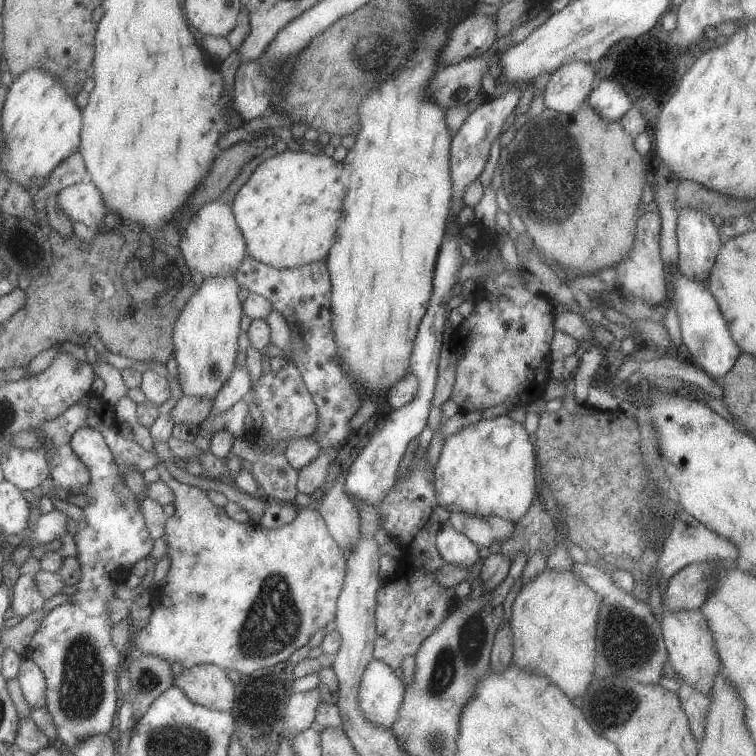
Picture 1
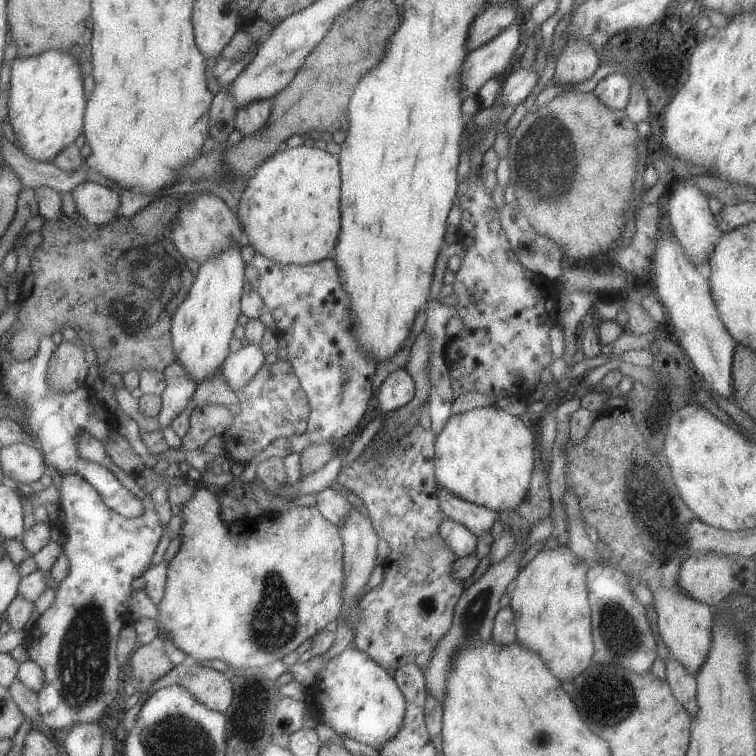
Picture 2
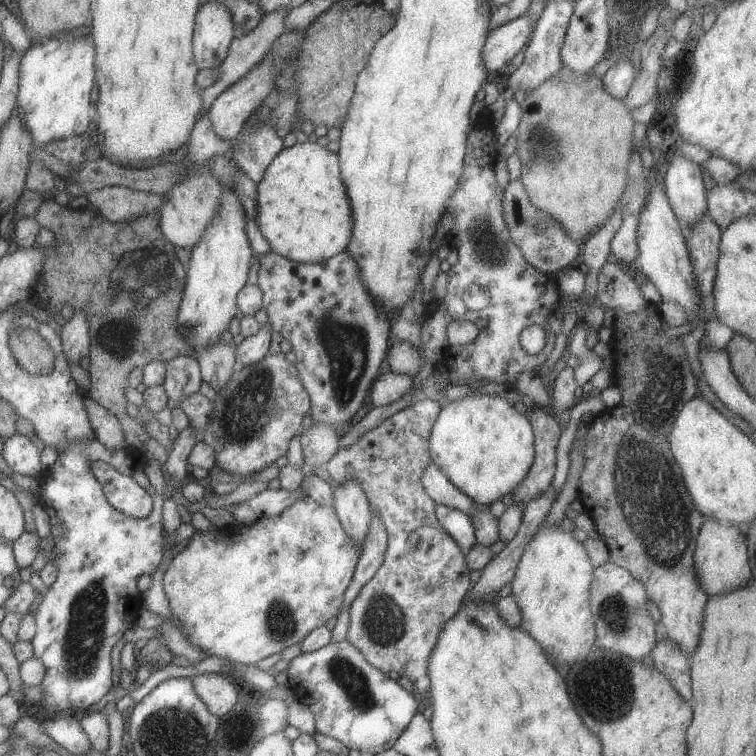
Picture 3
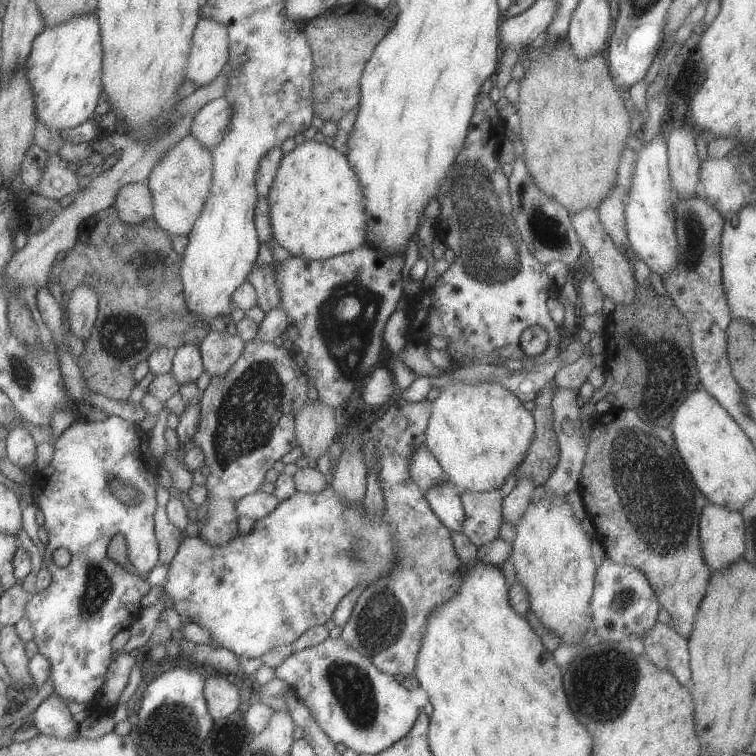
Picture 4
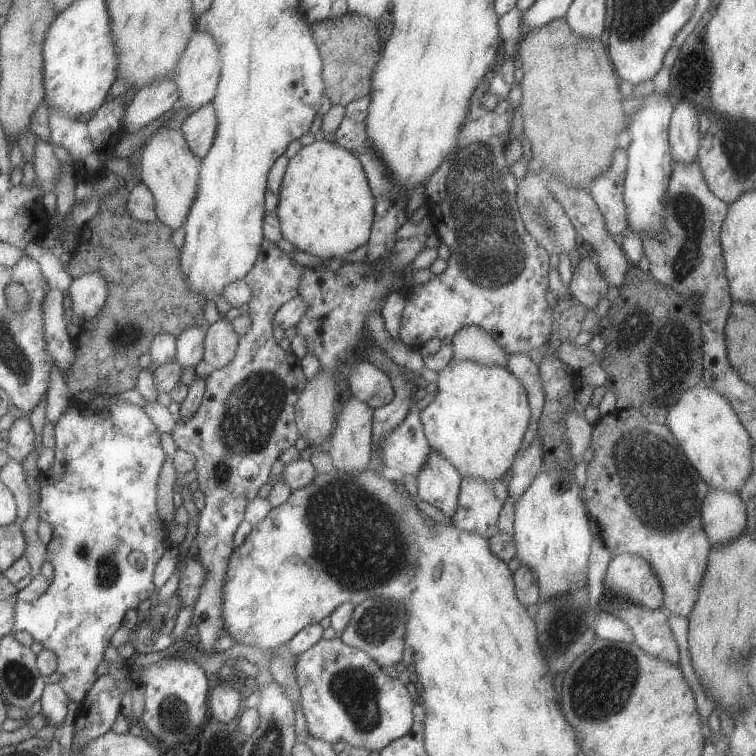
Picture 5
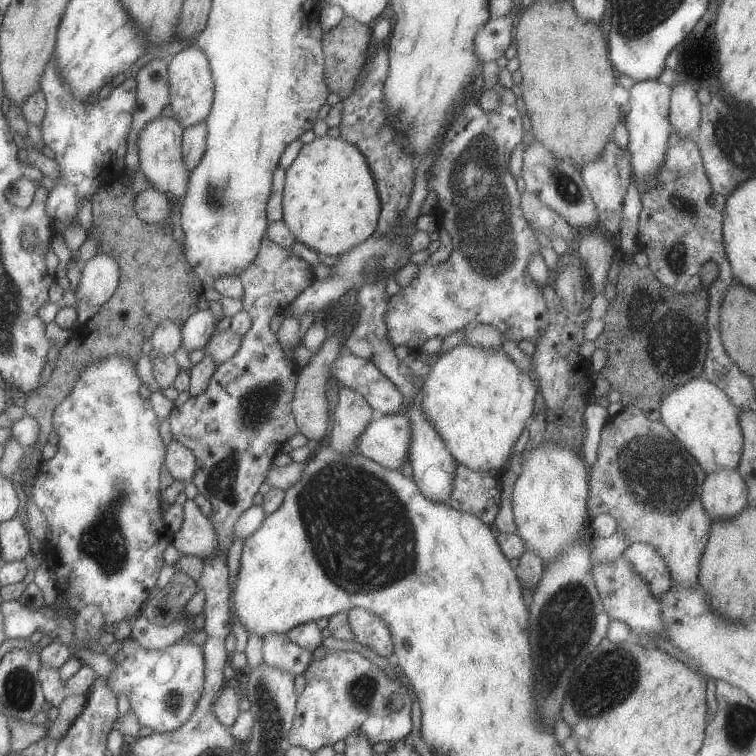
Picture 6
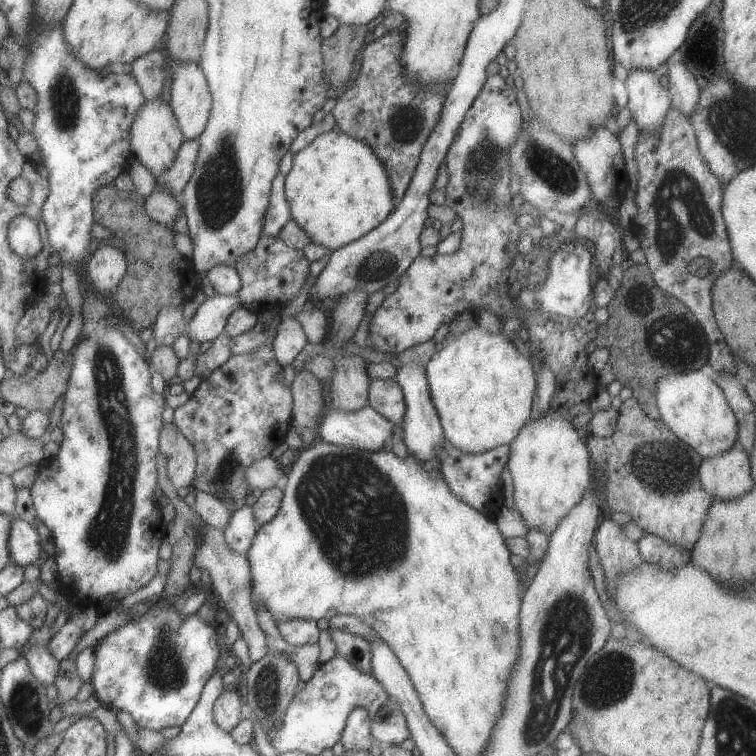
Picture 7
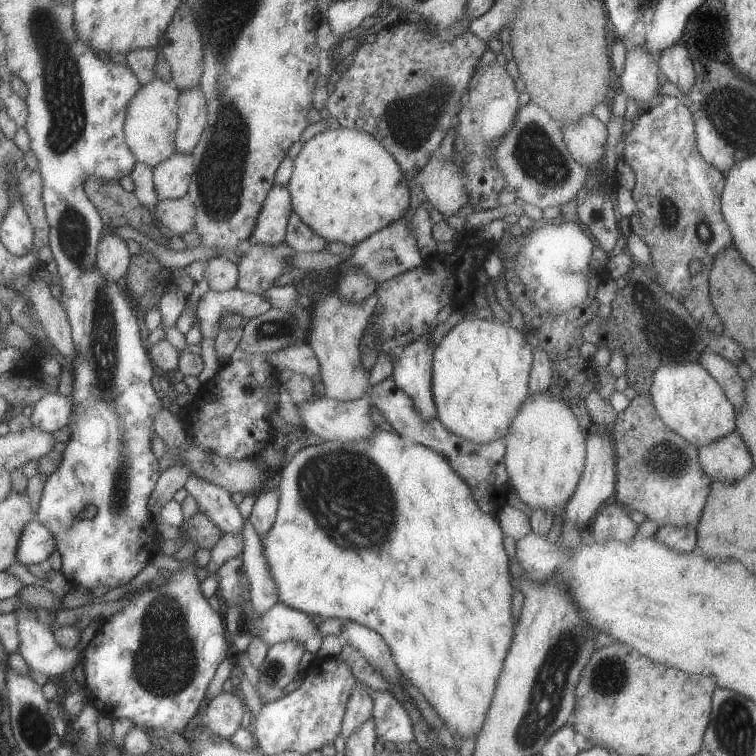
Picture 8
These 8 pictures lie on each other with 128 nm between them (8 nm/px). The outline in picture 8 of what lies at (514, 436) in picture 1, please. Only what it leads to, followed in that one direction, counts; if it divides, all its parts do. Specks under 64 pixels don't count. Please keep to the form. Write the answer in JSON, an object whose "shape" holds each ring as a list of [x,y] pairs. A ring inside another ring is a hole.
{"shape":[[[471,318],[471,320],[463,319],[461,322],[454,325],[449,331],[441,338],[441,341],[435,346],[432,352],[431,362],[431,392],[433,396],[433,402],[437,412],[437,418],[439,422],[443,424],[443,428],[447,429],[447,432],[469,440],[469,442],[475,442],[475,444],[489,444],[494,440],[504,440],[507,434],[509,424],[511,420],[515,418],[515,414],[519,412],[519,406],[523,402],[528,400],[528,382],[529,382],[529,371],[531,368],[532,361],[532,349],[531,346],[526,342],[526,334],[523,331],[516,330],[509,325],[509,322],[500,322],[497,319],[477,319]]]}

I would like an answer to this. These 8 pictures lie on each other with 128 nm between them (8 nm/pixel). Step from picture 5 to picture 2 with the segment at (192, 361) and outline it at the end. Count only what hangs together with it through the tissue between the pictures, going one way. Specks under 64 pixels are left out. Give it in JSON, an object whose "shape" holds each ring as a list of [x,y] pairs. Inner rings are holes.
{"shape":[[[175,360],[162,371],[166,386],[161,398],[161,409],[156,417],[160,430],[169,425],[189,405],[197,383]]]}

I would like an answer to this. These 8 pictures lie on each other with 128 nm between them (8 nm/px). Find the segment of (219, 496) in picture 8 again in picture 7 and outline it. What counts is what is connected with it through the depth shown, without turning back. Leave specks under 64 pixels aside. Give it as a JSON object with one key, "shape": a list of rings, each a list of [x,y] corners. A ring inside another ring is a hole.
{"shape":[[[191,488],[190,491],[195,494],[195,503],[191,507],[192,510],[205,524],[211,525],[222,532],[227,527],[232,512],[214,495],[195,488]]]}

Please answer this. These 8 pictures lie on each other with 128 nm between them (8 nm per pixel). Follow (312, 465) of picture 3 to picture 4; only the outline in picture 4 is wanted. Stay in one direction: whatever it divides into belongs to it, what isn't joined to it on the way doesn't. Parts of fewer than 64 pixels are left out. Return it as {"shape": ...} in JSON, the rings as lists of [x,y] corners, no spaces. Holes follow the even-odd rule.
{"shape":[[[317,399],[311,404],[305,404],[295,414],[294,433],[305,458],[317,460],[319,456],[328,453],[329,444],[338,440],[333,412],[325,404],[319,404]]]}

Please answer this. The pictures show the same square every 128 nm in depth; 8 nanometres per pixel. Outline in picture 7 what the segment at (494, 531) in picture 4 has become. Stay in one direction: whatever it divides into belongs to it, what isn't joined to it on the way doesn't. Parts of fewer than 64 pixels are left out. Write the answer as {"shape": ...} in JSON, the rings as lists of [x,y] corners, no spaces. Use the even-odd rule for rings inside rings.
{"shape":[[[444,438],[442,446],[436,453],[436,458],[438,459],[439,472],[447,482],[450,492],[476,512],[483,514],[488,520],[494,521],[499,510],[504,506],[500,476],[503,467],[506,466],[508,455],[507,445],[500,445],[478,454],[463,453],[451,446]]]}

